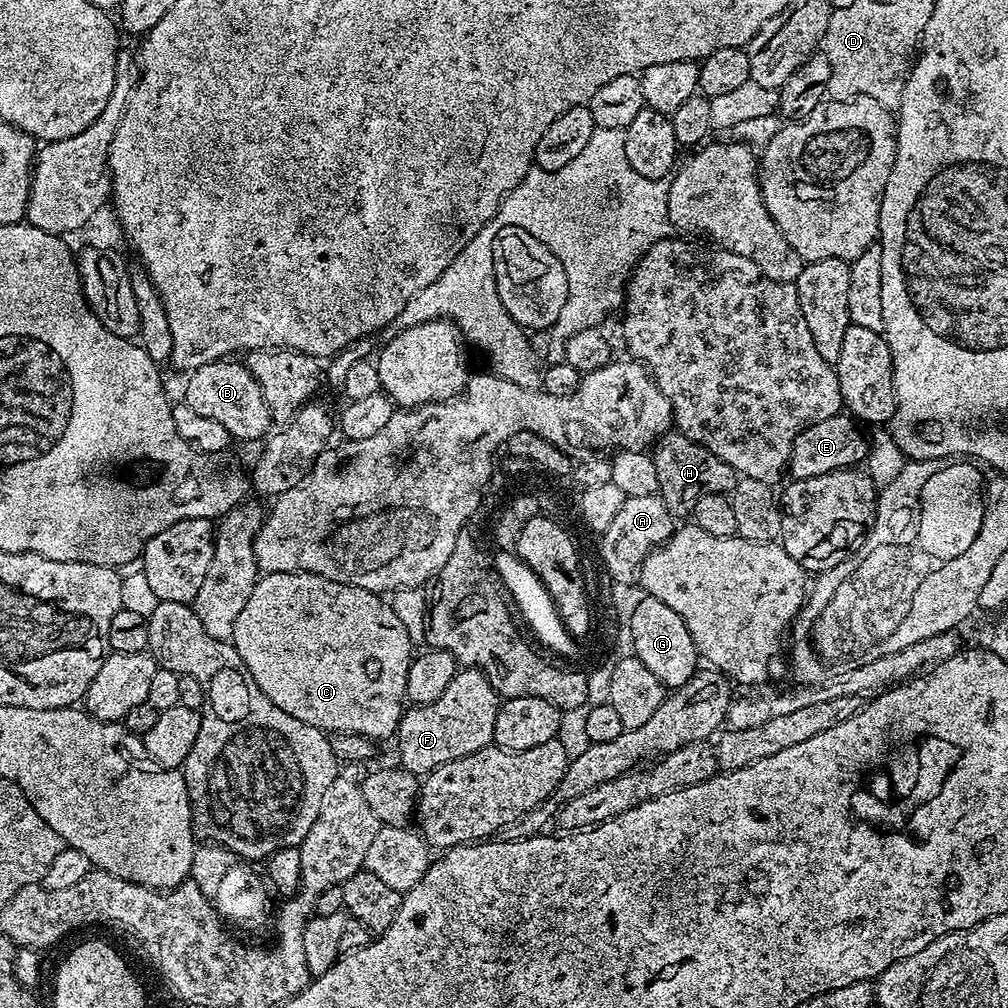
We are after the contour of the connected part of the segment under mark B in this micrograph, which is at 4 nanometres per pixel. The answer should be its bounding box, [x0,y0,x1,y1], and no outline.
[182,358,270,441]

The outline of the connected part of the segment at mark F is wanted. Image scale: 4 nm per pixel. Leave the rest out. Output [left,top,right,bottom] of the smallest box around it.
[394,668,501,778]

